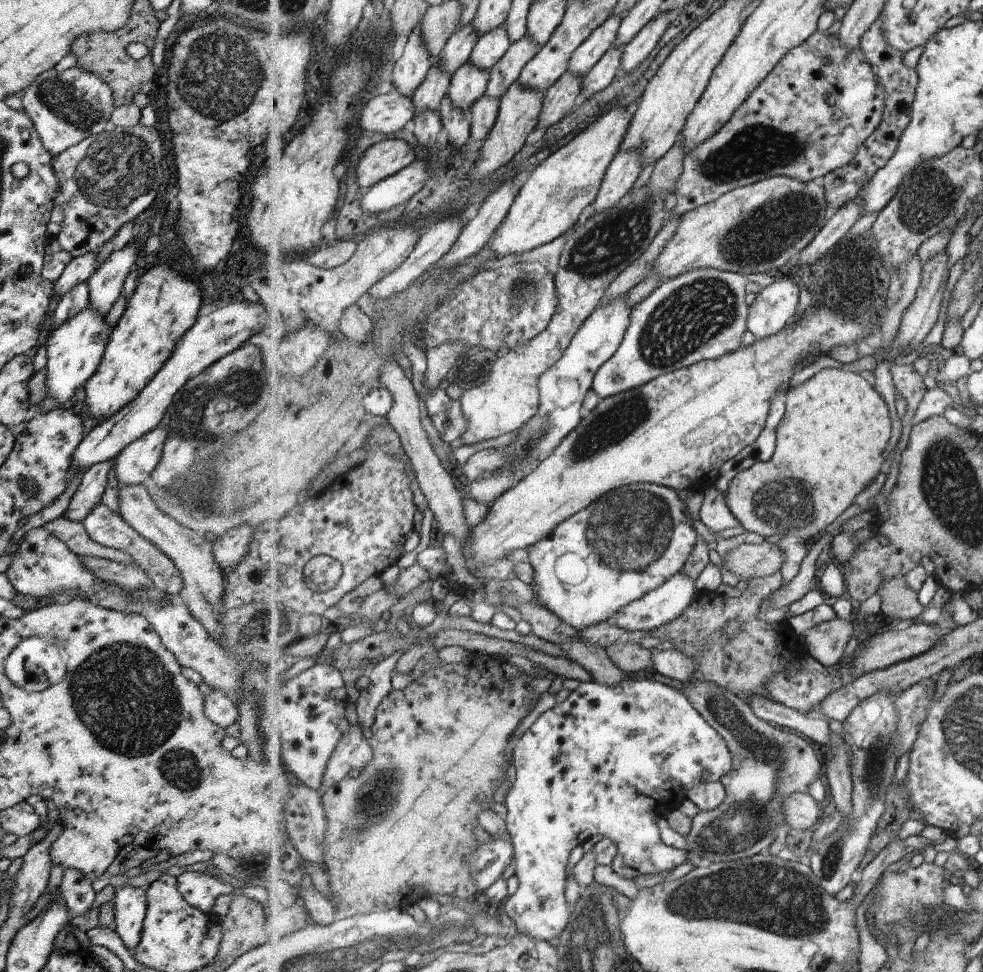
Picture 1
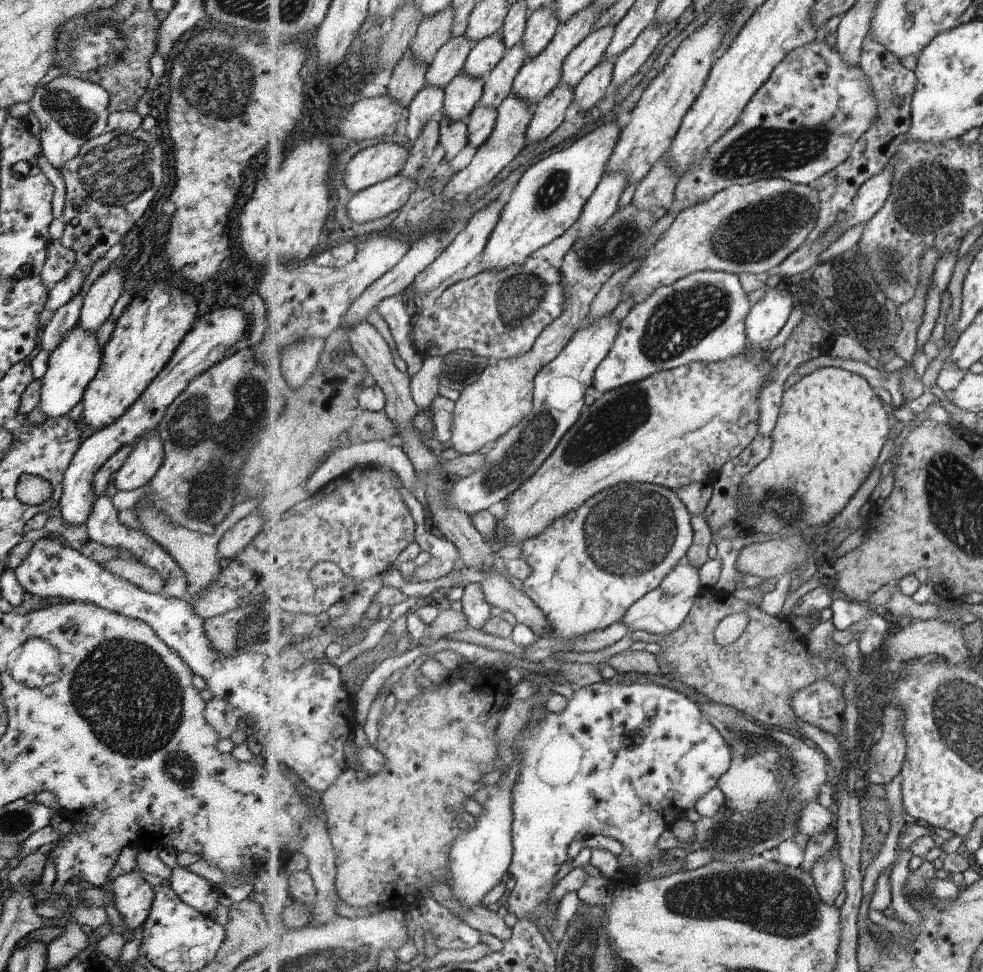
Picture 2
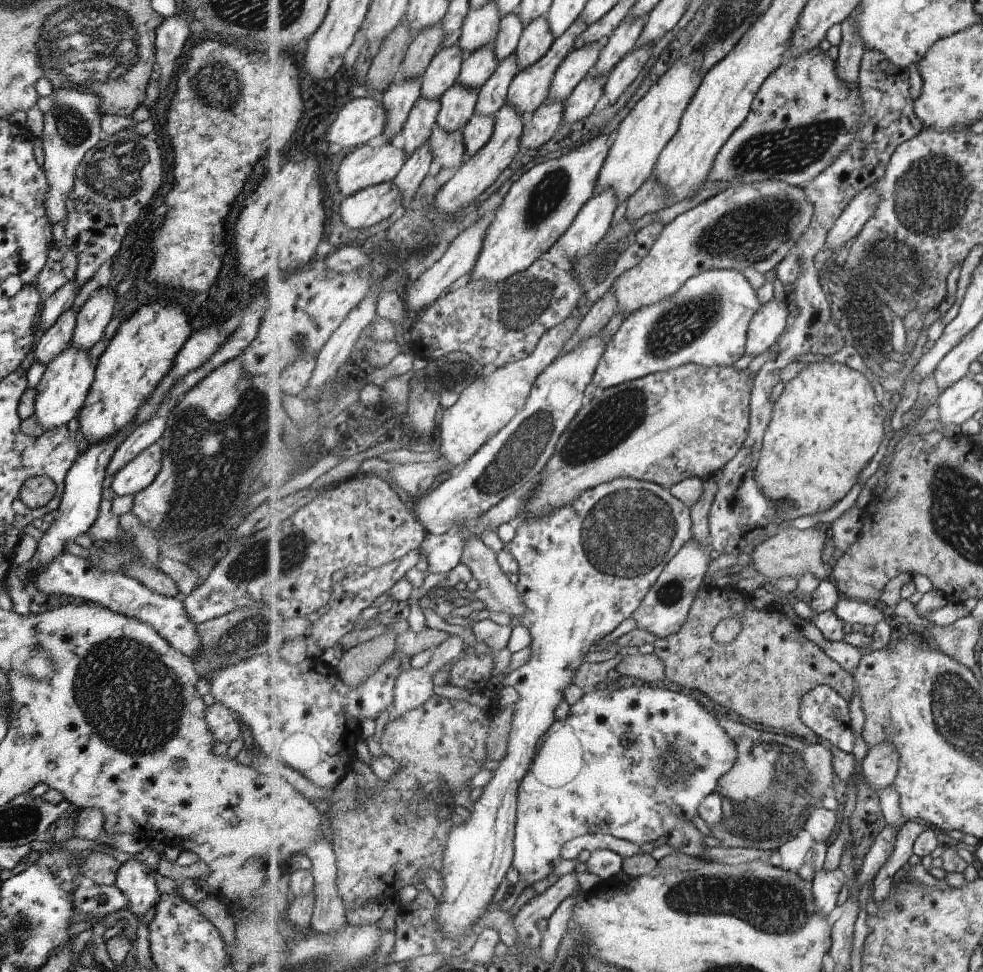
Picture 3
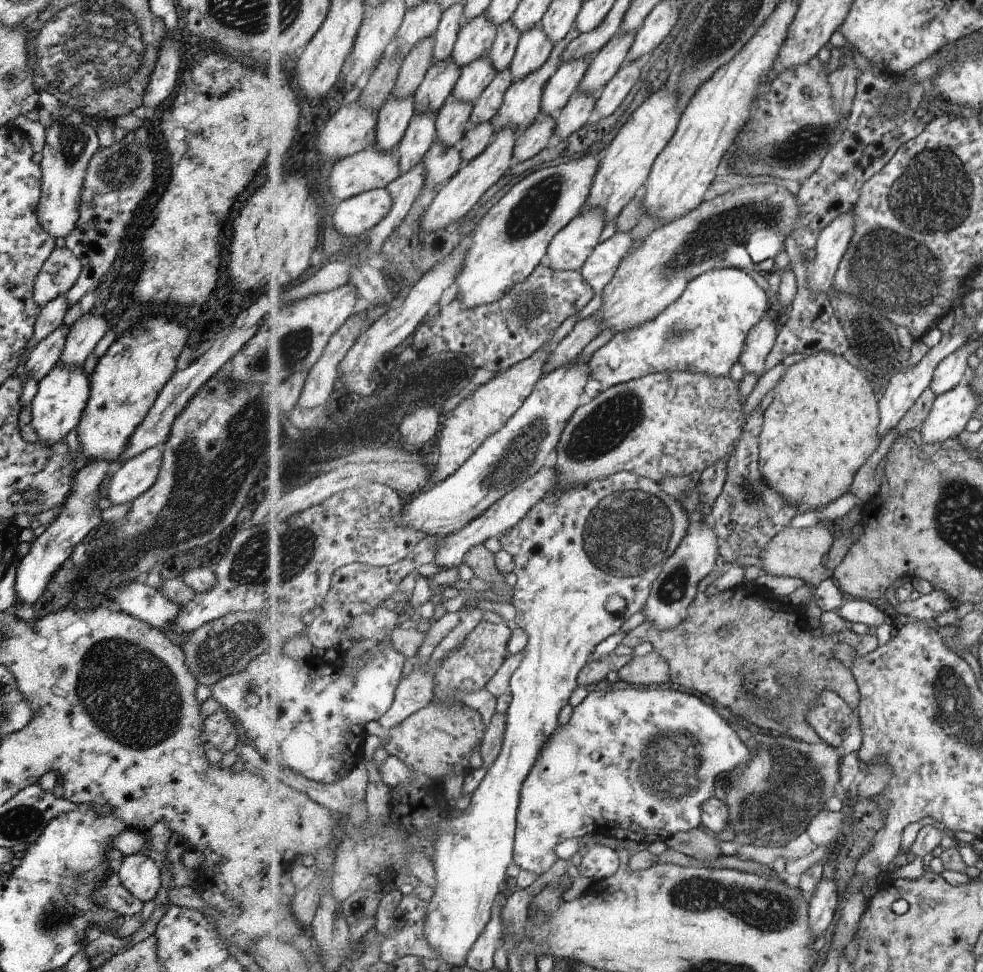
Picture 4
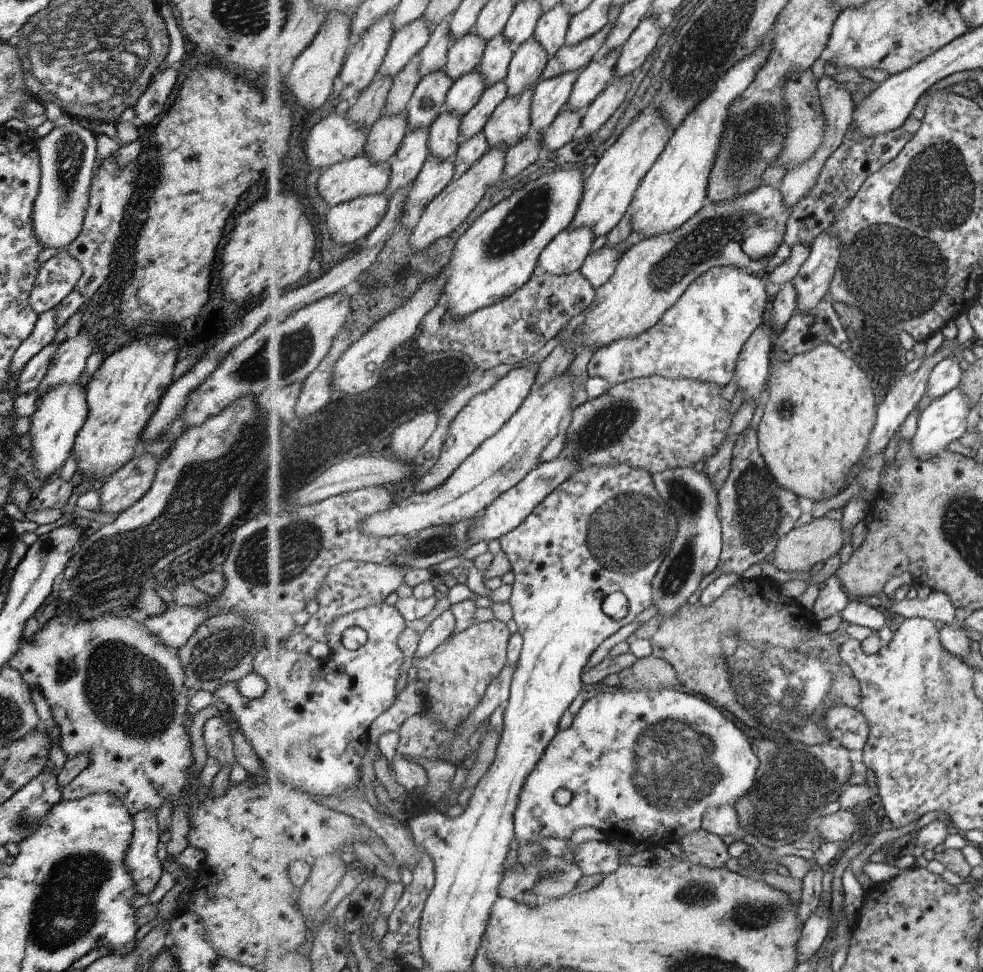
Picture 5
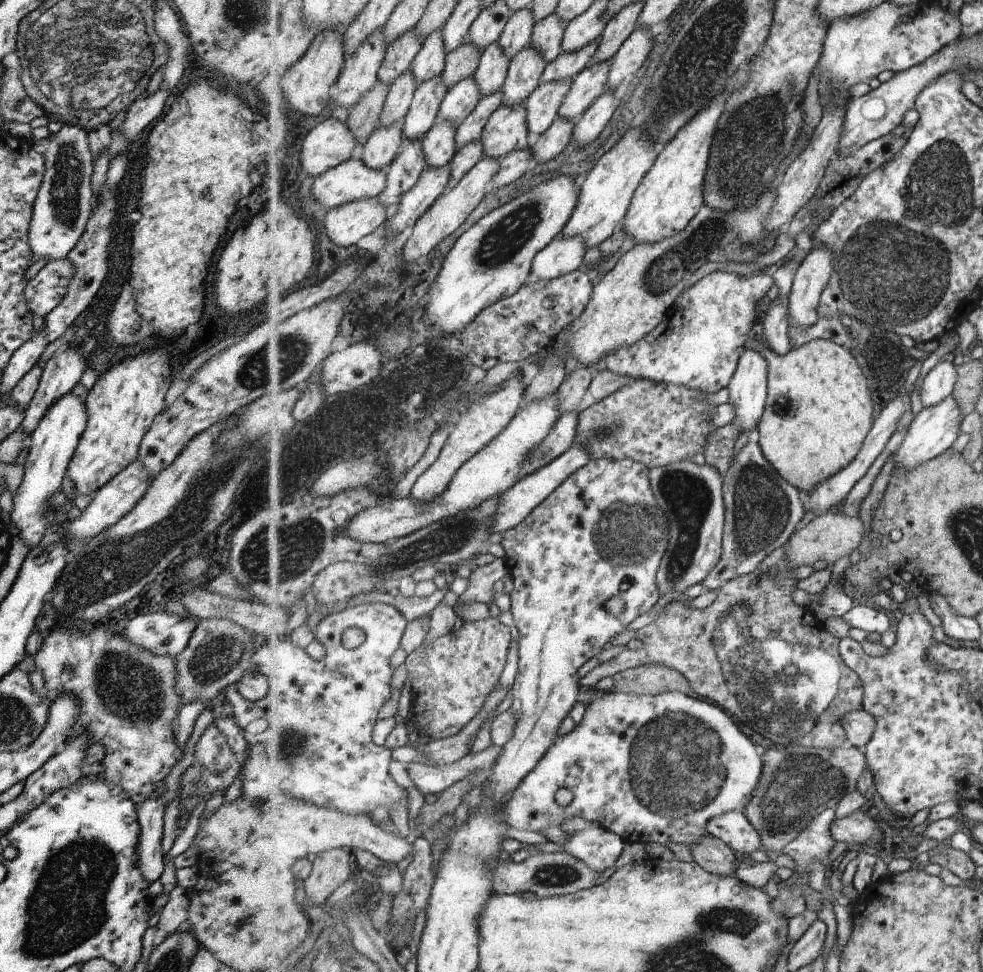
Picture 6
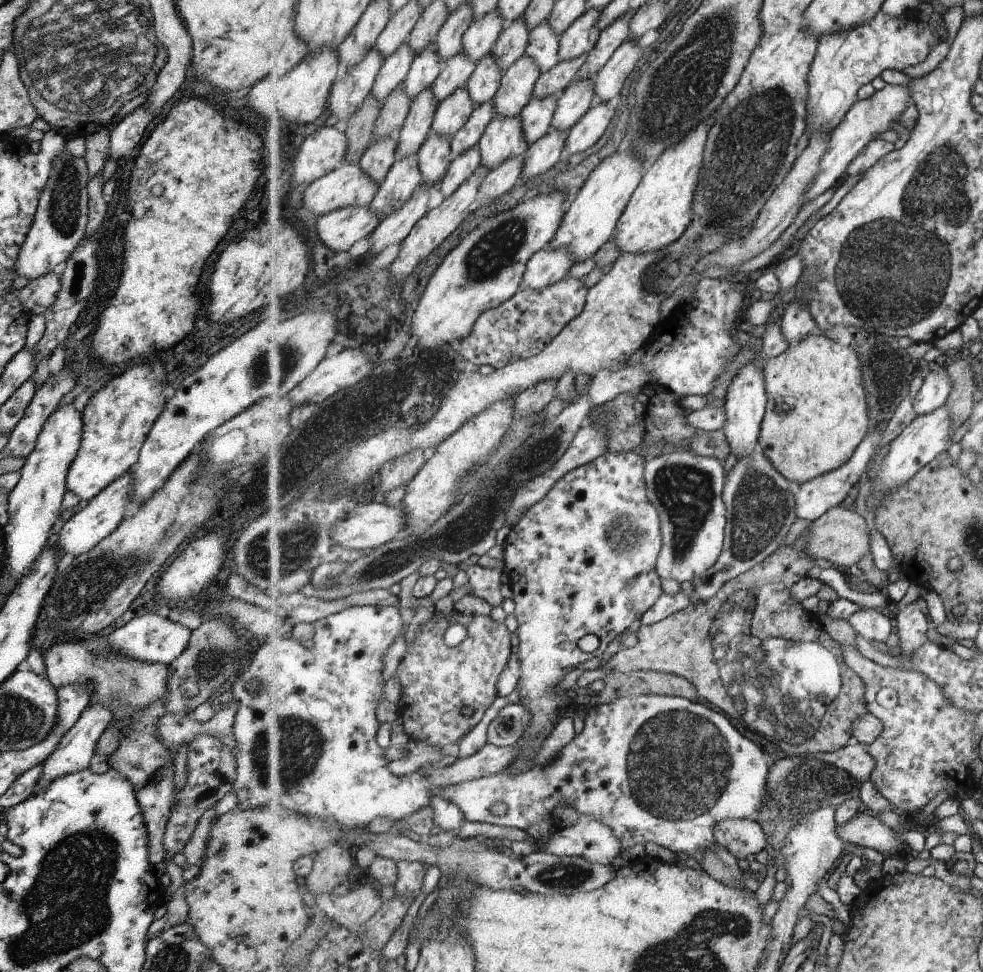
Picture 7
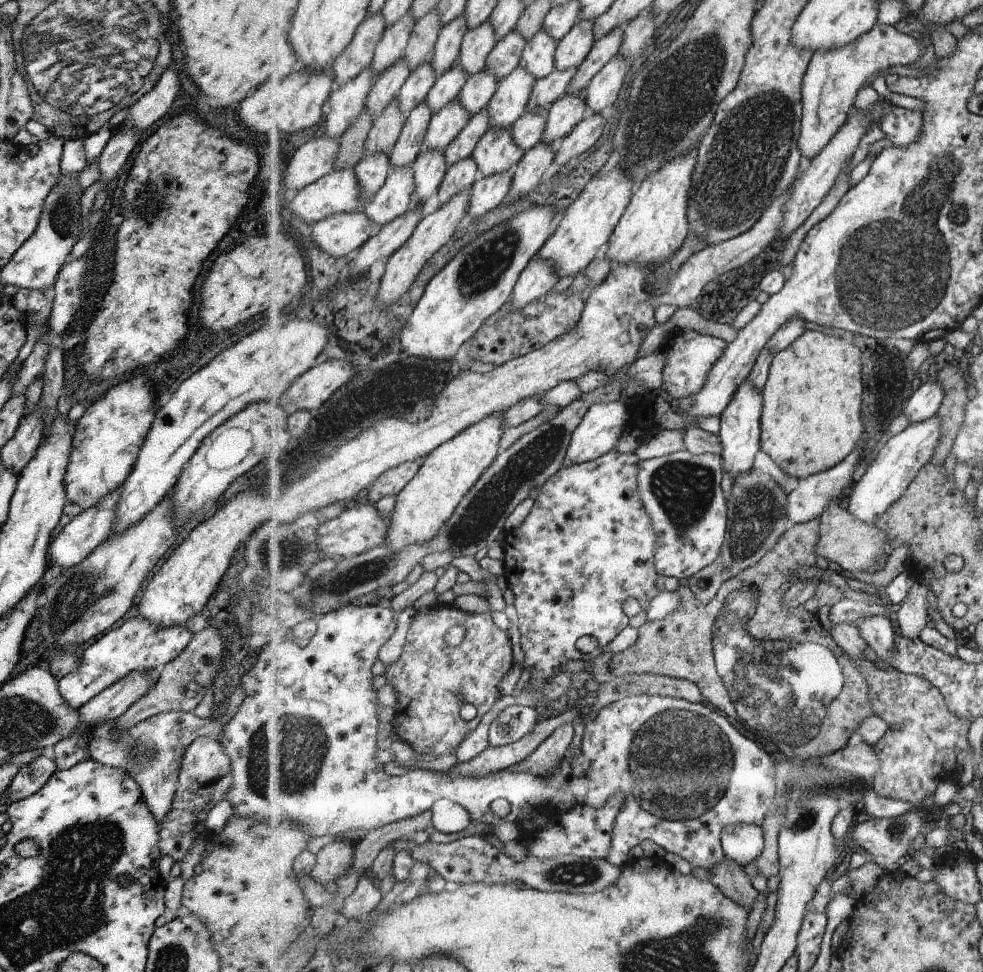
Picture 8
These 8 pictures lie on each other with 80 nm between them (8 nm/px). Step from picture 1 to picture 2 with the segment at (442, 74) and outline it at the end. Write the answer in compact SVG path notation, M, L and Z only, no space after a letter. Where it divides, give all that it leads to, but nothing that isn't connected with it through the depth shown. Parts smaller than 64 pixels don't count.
M425 85L425 88L413 99L410 104L409 118L404 130L409 140L416 142L422 128L433 118L440 117L444 112L444 98L446 89L435 85Z

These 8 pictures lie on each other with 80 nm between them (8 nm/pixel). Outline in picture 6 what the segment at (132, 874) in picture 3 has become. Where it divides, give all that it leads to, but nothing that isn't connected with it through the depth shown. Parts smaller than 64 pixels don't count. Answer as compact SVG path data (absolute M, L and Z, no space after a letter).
M147 799L135 805L138 824L136 867L141 876L151 884L158 880L162 870L161 829L163 826L163 799Z

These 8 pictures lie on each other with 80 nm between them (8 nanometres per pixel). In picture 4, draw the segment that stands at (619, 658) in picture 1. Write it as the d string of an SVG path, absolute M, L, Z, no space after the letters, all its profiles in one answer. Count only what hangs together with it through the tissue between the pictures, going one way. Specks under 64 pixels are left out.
M654 650L646 655L634 655L624 667L620 668L618 674L621 680L633 685L666 686L673 680L673 671L669 663Z

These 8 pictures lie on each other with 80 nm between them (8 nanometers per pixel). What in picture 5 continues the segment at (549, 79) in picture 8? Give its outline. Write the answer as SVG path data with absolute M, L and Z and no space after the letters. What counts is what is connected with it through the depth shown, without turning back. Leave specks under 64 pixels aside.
M623 6L612 7L609 22L597 34L582 40L579 44L563 45L559 52L548 61L542 78L552 79L563 73L585 68L608 41L611 31L622 13L622 8Z

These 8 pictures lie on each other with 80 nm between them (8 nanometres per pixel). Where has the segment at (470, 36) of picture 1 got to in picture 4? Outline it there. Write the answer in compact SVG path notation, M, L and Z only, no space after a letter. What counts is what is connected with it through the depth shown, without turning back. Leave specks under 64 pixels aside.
M453 54L433 62L425 80L422 80L415 92L416 112L439 112L447 97L454 92L461 73L462 66L454 59Z

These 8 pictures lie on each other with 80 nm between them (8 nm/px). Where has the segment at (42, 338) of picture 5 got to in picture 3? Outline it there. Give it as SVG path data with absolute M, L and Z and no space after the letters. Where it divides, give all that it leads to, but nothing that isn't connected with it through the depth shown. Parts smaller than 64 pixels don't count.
M75 278L65 282L63 286L56 288L49 298L46 298L42 305L42 311L40 312L39 329L40 333L43 332L53 321L65 310L71 307L73 298L78 293L78 284L75 282Z

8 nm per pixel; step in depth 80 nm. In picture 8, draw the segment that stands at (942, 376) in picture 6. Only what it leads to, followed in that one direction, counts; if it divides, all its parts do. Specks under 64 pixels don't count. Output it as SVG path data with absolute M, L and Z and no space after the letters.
M929 382L920 387L910 396L904 408L904 414L910 424L918 423L938 414L947 392L940 383Z

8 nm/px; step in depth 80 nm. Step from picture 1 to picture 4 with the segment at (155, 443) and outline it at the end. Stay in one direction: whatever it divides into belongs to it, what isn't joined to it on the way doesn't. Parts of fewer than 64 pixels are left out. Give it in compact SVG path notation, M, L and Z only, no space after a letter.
M158 447L148 448L126 460L105 480L106 498L113 505L130 503L155 482L161 463L162 451Z

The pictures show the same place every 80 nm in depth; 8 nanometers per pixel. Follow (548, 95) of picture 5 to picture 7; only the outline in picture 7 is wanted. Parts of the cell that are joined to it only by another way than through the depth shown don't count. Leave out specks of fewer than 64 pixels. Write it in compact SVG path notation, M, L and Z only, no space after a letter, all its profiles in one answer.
M559 95L532 97L529 104L520 112L522 127L529 144L537 142L552 127Z

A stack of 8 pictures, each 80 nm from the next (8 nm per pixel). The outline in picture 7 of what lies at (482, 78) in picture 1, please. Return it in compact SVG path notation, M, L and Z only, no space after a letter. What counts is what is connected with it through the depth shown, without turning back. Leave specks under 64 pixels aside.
M432 132L417 152L425 183L436 183L448 172L453 161L452 141L447 135Z

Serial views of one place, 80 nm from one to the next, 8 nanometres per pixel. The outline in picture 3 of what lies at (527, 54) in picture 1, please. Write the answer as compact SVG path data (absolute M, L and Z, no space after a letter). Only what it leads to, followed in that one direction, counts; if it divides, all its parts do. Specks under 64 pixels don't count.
M517 52L500 61L493 76L479 90L476 114L495 116L508 102L508 90L520 71Z

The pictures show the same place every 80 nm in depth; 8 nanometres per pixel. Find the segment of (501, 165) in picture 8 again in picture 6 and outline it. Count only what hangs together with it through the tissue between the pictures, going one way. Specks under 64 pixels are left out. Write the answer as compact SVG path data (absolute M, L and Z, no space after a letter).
M526 102L513 106L502 104L491 115L482 134L486 156L501 160L513 150L526 149L529 132Z

